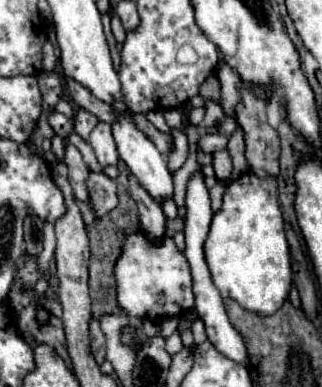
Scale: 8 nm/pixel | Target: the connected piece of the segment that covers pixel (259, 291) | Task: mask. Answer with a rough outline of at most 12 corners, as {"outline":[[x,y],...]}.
{"outline":[[240,175],[206,237],[222,297],[262,317],[292,267],[272,177]]}

